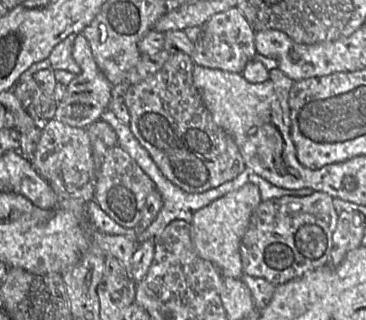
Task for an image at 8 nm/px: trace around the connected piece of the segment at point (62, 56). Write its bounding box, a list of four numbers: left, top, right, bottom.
[18,34,80,83]

